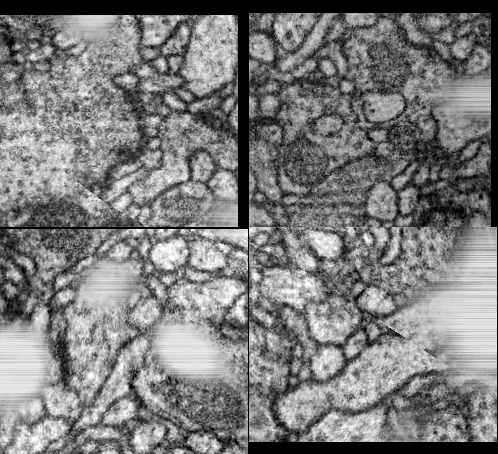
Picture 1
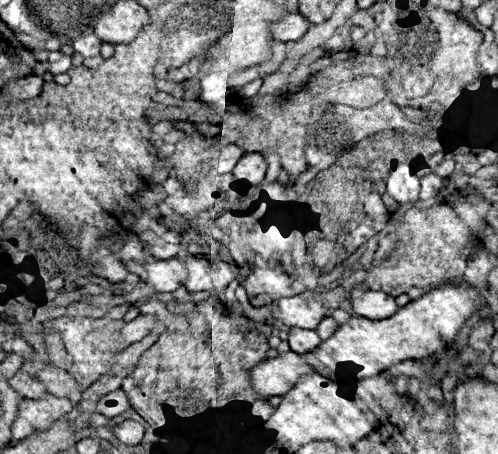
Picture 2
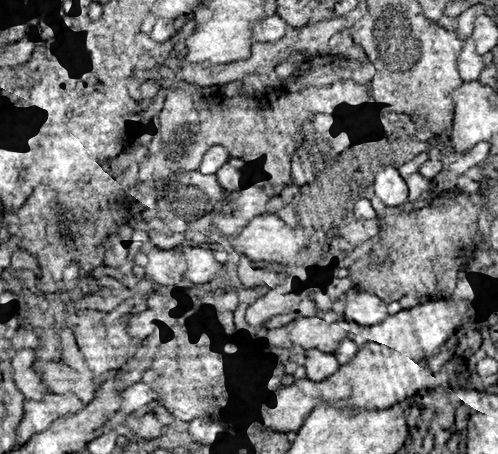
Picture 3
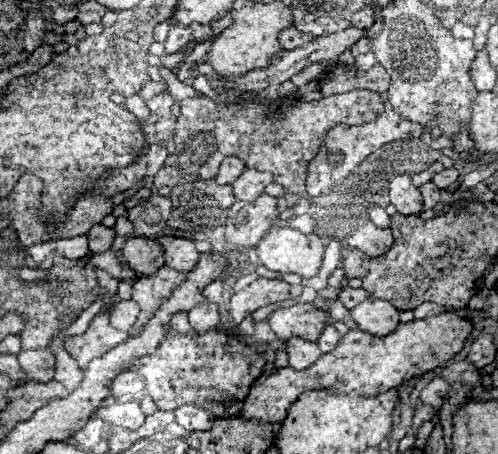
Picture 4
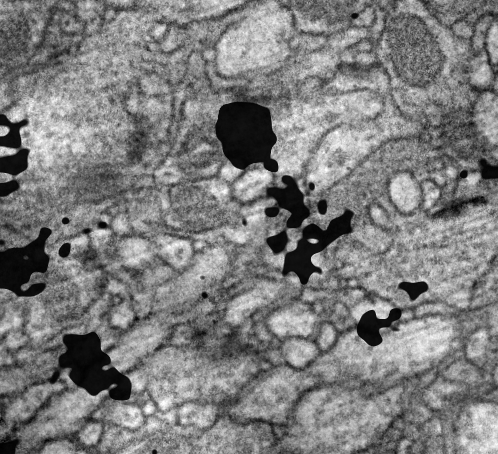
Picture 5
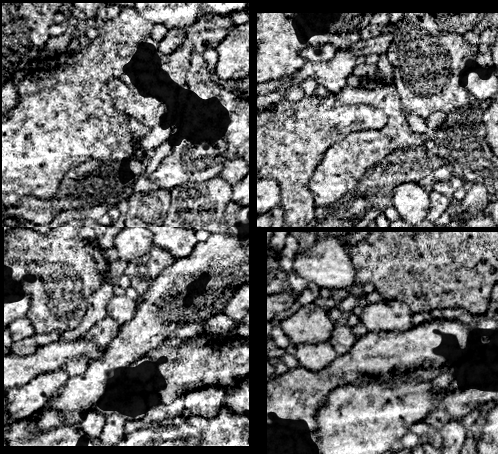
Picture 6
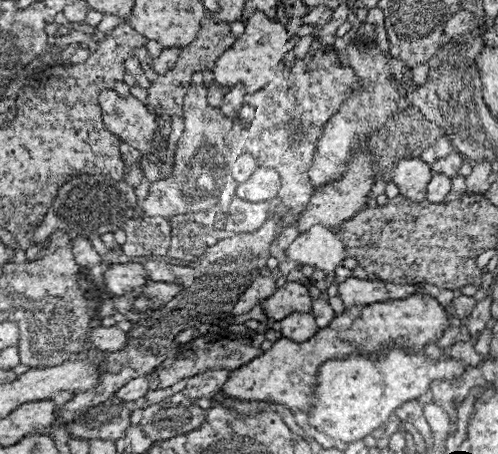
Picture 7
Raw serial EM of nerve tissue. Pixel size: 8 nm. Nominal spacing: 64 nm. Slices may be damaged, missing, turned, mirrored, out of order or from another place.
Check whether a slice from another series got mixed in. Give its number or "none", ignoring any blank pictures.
none

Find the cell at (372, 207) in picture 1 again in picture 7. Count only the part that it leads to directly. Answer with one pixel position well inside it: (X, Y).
(412, 176)

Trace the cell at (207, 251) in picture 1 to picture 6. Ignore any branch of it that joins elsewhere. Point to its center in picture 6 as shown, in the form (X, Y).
(180, 240)

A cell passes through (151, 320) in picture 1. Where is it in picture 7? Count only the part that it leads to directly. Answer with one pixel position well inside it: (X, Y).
(108, 339)

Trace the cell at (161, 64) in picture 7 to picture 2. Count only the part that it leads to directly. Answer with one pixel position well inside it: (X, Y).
(184, 74)

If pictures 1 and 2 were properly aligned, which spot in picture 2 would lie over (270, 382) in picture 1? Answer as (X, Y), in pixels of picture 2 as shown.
(250, 358)

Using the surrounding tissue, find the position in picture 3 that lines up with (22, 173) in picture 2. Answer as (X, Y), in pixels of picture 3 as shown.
(39, 161)

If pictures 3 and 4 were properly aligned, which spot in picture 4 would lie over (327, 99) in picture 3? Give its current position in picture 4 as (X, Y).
(343, 109)

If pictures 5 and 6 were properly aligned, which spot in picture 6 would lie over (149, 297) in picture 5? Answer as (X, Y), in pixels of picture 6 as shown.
(152, 288)

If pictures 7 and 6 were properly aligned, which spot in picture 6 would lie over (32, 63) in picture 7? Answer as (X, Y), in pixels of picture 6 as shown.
(41, 50)

